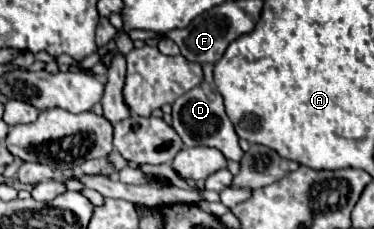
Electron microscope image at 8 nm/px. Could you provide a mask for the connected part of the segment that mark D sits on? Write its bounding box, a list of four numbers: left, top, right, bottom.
[172,82,242,160]

